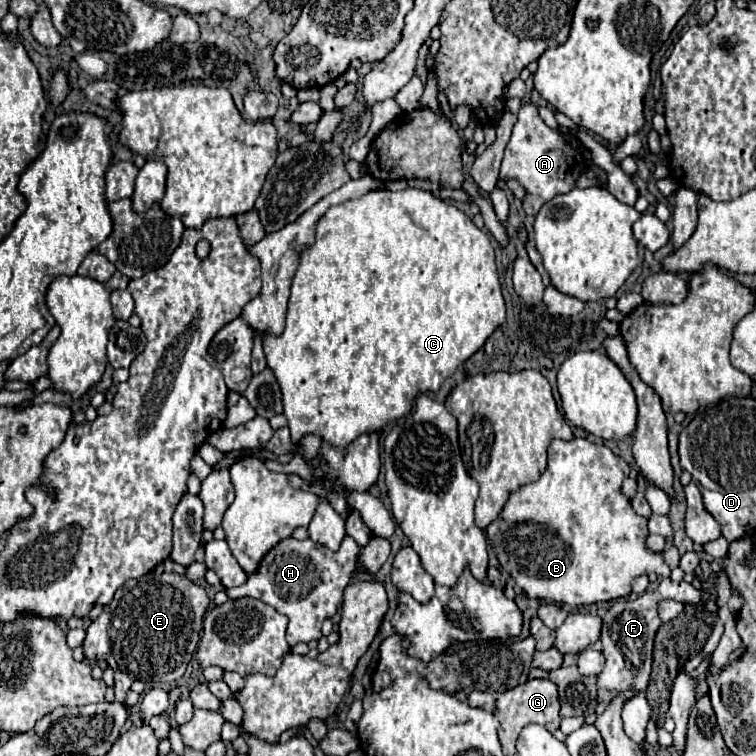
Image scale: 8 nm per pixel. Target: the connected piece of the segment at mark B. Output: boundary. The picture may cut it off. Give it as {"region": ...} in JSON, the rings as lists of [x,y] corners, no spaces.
{"region":[[[554,439],[550,443],[548,467],[542,477],[514,491],[500,517],[486,529],[500,565],[530,599],[590,605],[628,595],[630,583],[638,575],[654,571],[660,577],[670,577],[670,567],[664,563],[662,555],[648,551],[644,545],[648,535],[646,519],[632,509],[630,501],[620,491],[628,473],[630,465],[620,455],[614,455],[606,445],[596,445],[588,439]]]}

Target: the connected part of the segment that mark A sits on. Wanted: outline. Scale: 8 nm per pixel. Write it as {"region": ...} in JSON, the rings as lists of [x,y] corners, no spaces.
{"region":[[[522,105],[520,113],[518,113],[518,119],[514,123],[514,129],[512,129],[512,137],[506,145],[506,151],[504,151],[504,161],[502,161],[502,169],[500,169],[500,179],[518,179],[526,191],[528,191],[528,197],[524,199],[524,211],[528,215],[536,215],[540,211],[540,207],[550,201],[552,197],[560,195],[560,193],[568,193],[570,189],[576,187],[576,179],[580,177],[580,173],[586,169],[586,163],[582,159],[582,155],[578,151],[574,151],[562,137],[558,131],[550,129],[542,117],[538,115],[538,107],[536,105]]]}

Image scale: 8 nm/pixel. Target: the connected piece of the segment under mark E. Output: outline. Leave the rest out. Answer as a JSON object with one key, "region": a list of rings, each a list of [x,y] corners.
{"region":[[[148,573],[140,579],[130,579],[116,591],[114,599],[108,605],[104,605],[102,615],[86,629],[84,655],[88,661],[106,661],[112,669],[120,669],[128,673],[132,679],[140,679],[144,683],[158,685],[166,681],[176,681],[180,677],[178,669],[182,665],[186,667],[196,653],[206,609],[206,591],[178,573]]]}

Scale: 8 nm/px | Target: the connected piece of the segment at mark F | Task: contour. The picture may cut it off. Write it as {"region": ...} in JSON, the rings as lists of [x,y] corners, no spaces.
{"region":[[[662,579],[660,585],[654,591],[650,591],[650,595],[646,591],[644,595],[638,595],[634,601],[620,601],[608,609],[608,613],[604,615],[602,637],[600,637],[602,653],[606,657],[604,669],[598,675],[600,689],[610,689],[610,691],[636,689],[640,693],[646,691],[650,667],[652,667],[652,641],[662,623],[656,613],[656,605],[664,599],[678,599],[684,605],[702,605],[700,591],[694,589],[690,583],[686,583],[686,581],[674,583],[672,579]]]}

